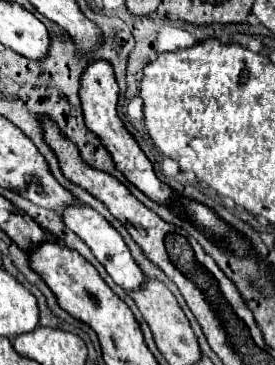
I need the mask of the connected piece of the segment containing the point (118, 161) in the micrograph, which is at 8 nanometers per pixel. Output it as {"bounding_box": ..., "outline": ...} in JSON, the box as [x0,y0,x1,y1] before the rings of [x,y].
{"bounding_box":[80,61,188,219],"outline":[[[94,61],[90,63],[84,73],[82,73],[82,87],[80,87],[80,101],[82,101],[82,109],[84,109],[84,119],[86,119],[86,127],[100,139],[100,143],[108,149],[108,153],[114,159],[116,169],[134,185],[138,187],[148,199],[156,201],[158,205],[168,207],[174,215],[180,213],[188,219],[186,209],[182,209],[178,205],[178,199],[182,197],[182,193],[174,191],[172,187],[168,187],[166,183],[162,183],[152,169],[152,163],[146,159],[146,155],[142,153],[142,149],[138,147],[138,143],[134,141],[134,137],[126,131],[122,119],[116,113],[116,105],[118,105],[118,83],[114,79],[114,71],[112,65],[106,61]]]}

